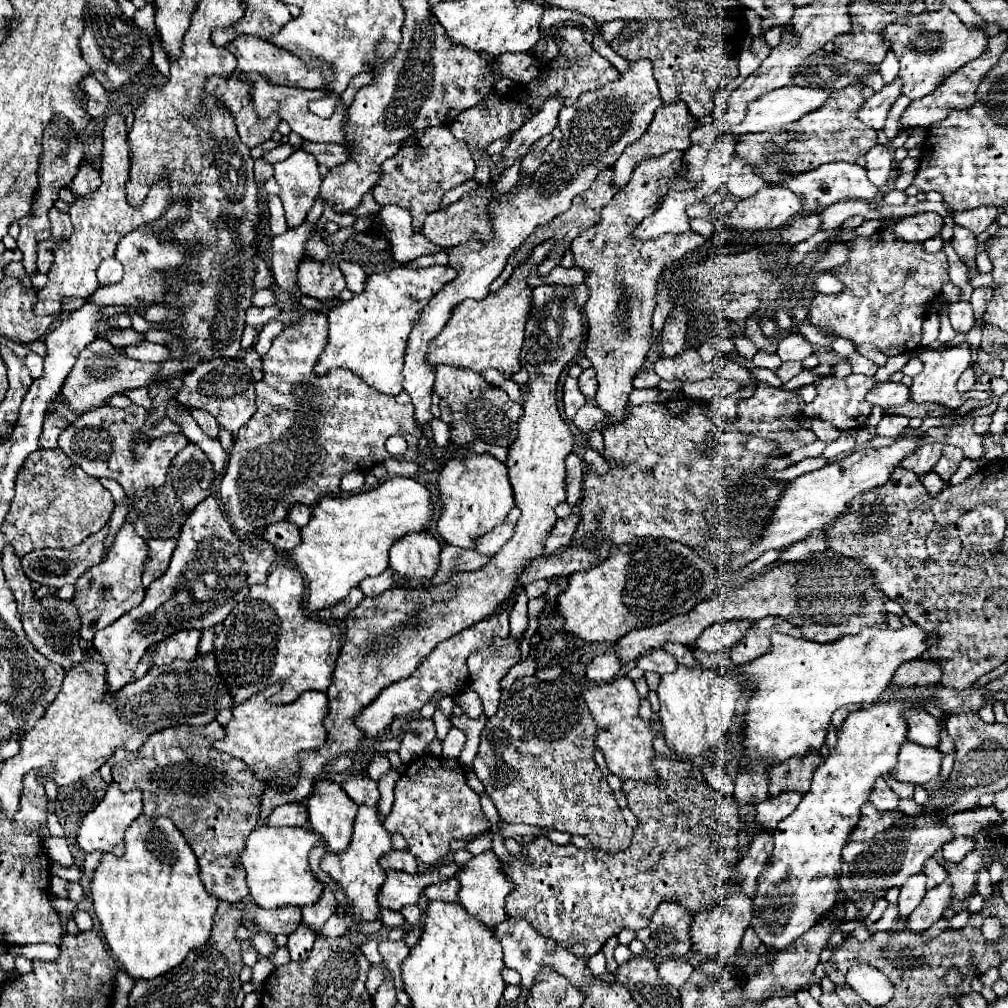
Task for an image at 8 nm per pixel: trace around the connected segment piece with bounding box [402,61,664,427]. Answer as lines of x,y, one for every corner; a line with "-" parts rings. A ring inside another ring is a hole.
636,61
632,63
630,71
628,73
622,73
620,75
620,81
614,81
614,83
608,83
604,85
602,89
594,91
594,93
584,93
580,97
580,101
572,107
562,107
560,113
558,113
558,127
560,131
564,133
562,141
560,141
560,147
558,151
554,153
552,161
550,163
542,163
536,173
532,175
532,185
528,185
526,189
512,189
510,193
506,193
504,197
496,197
490,205
488,205
488,217
490,217
490,225
492,225
492,233
494,233
494,239
490,243
480,243
476,239
470,239
466,243
460,243
456,247
450,247
446,253
448,253
448,265
456,269
456,279
452,279
452,283
444,285
444,289
440,289
432,299
430,303
424,307
422,311
422,317
420,321
416,323
416,327
412,329
410,337
408,337
408,345
406,345
406,353
404,353
404,369
402,369
402,385
404,385
404,391
412,397
412,405
414,405
414,417
416,417
416,423
420,427
428,425
434,415
430,411
432,407
432,385
434,385
434,367
426,361
426,353
428,353
428,343
444,329
444,325
448,323
448,317
452,313
452,309
464,301
464,299
484,299
488,293
490,293
490,283
502,273
504,265
508,263
508,255
520,247
524,243
524,239
528,239
528,235
534,233
534,229
538,225
546,225
548,221
552,221
556,215
564,213
570,205
572,205
572,199
580,193
584,193
590,183
596,179
596,175
604,169
610,169
616,159
620,157
620,153
632,145
634,141
638,141
644,131
648,129
650,121
652,121
652,113
662,107
662,99
660,99
660,93
658,93
658,85
656,85
656,79
654,79
654,73
652,73
652,63
650,61

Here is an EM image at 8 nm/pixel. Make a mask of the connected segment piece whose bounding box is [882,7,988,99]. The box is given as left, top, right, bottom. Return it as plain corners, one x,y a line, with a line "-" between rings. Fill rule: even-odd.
942,7
938,13
920,13
916,17
899,18
882,31
882,37
892,41
890,49
900,61
902,93
910,99
922,99
924,95
930,95
938,83
948,77
948,73
980,57
988,41
980,29
968,29
948,7
-
924,33
936,33
934,41
918,41
918,35

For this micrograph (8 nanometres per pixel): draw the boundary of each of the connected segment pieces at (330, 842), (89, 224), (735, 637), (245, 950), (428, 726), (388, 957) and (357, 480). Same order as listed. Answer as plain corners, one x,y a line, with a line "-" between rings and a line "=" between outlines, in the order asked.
318,781
314,785
314,793
308,799
306,807
308,807
308,815
310,815
308,821
312,823
314,831
318,831
324,837
326,849
332,851
332,853
344,853
348,849
348,845
350,845
352,825
354,825
358,805
334,781
=
110,115
104,127
104,151
102,151
102,185
96,193
76,199
70,207
70,219
74,223
74,233
54,251
54,265
48,273
48,283
38,291
38,301
32,307
36,315
52,315
58,319
62,315
64,299
88,299
98,289
96,269
102,259
114,257
118,241
136,231
142,225
156,221
170,201
168,181
158,181
150,187
146,201
140,207
130,207
126,201
126,171
128,171
128,147
126,147
126,123
120,115
=
726,621
726,623
714,623
704,629
704,633
696,639
696,647
708,653
720,653
736,645
746,631
750,629
750,621
=
250,940
241,942
241,956
246,966
253,967
258,960
258,953
=
412,715
406,721
406,733
400,745
400,759
404,763
410,763
424,755
424,749
430,745
430,741
436,737
434,721
424,719
420,715
=
406,934
403,938
398,941
382,941
380,943
380,955
384,957
384,965
388,967
388,971
392,973
392,977
394,977
394,983
396,983
396,989
402,989
402,977
400,977
400,965
402,965
402,961
408,957
408,953
410,953
410,949
408,949
408,945
404,943
404,939
=
348,473
342,477
342,491
344,493
356,493
364,485
364,475
362,473

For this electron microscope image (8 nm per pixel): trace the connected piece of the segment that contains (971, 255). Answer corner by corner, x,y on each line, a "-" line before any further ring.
956,225
952,247
958,253
958,257
964,261
964,265
968,267
968,271
970,271
968,281
972,281
976,277
976,273
978,273
978,269
976,269
976,247
978,247
976,235
972,231

